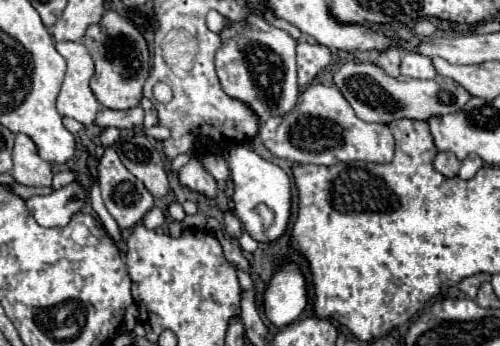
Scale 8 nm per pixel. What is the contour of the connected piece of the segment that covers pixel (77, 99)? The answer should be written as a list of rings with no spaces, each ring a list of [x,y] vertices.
[[[75,41],[55,45],[67,61],[67,73],[57,97],[57,111],[63,117],[71,117],[83,125],[91,125],[101,111],[99,101],[89,89],[93,77],[93,59],[89,51]]]

